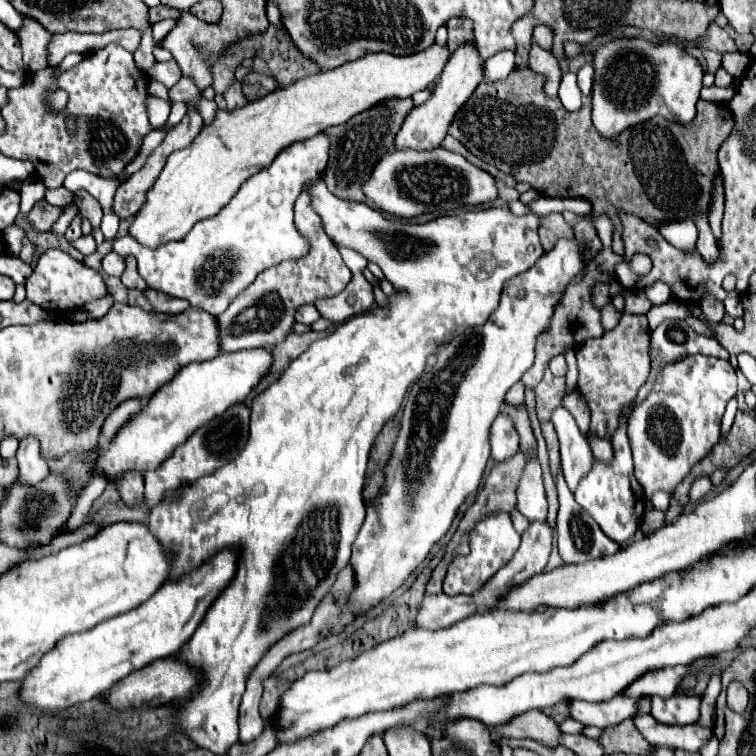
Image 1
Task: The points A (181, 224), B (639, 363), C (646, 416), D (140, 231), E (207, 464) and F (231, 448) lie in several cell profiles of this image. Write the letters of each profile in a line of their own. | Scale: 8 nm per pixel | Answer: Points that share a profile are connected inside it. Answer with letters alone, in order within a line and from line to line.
A D
B
C
E F

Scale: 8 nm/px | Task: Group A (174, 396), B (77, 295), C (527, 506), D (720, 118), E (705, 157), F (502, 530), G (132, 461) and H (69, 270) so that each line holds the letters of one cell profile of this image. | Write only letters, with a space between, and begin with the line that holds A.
A G
B H
C
D E
F

